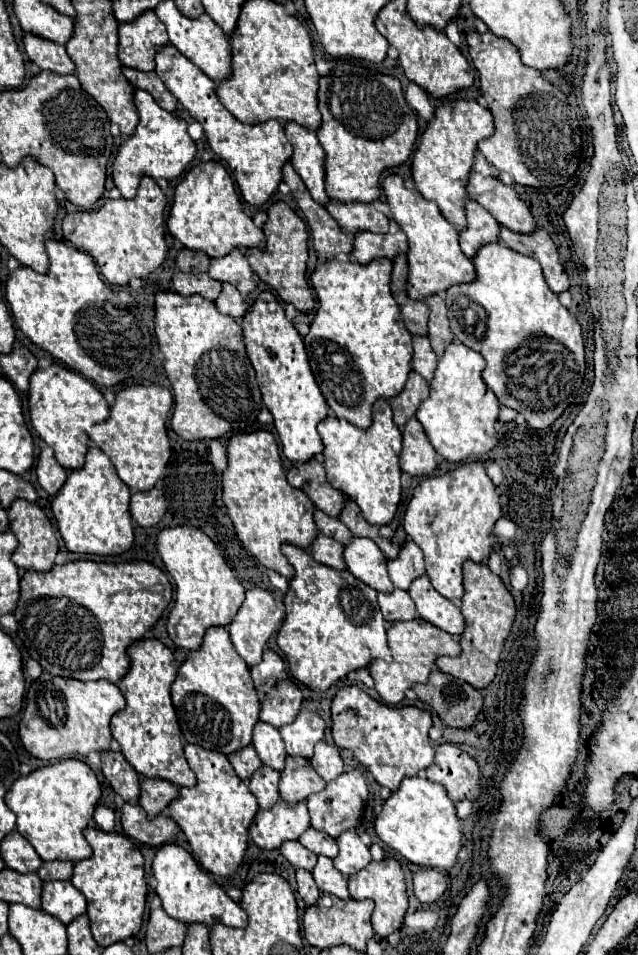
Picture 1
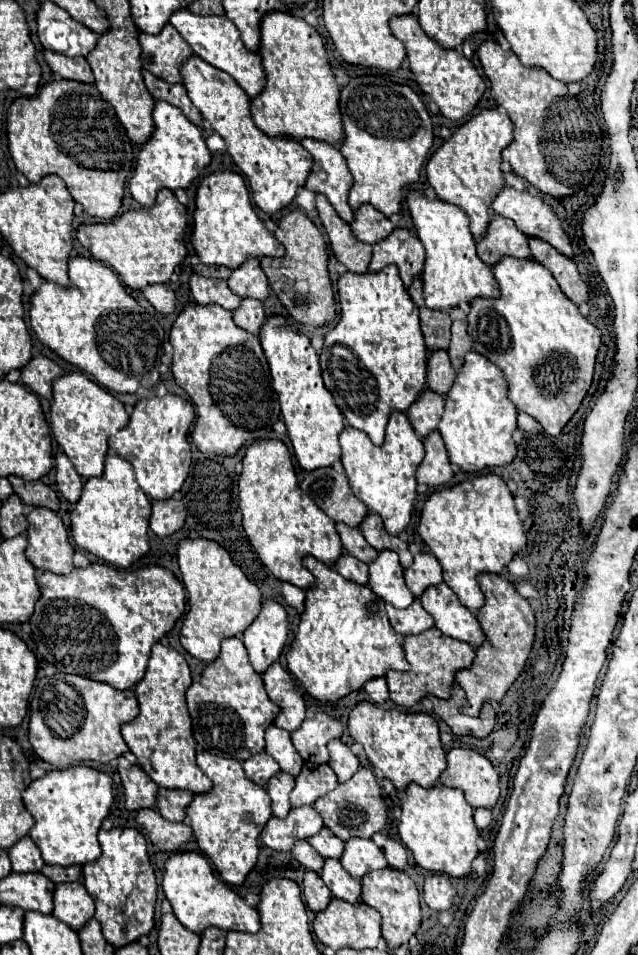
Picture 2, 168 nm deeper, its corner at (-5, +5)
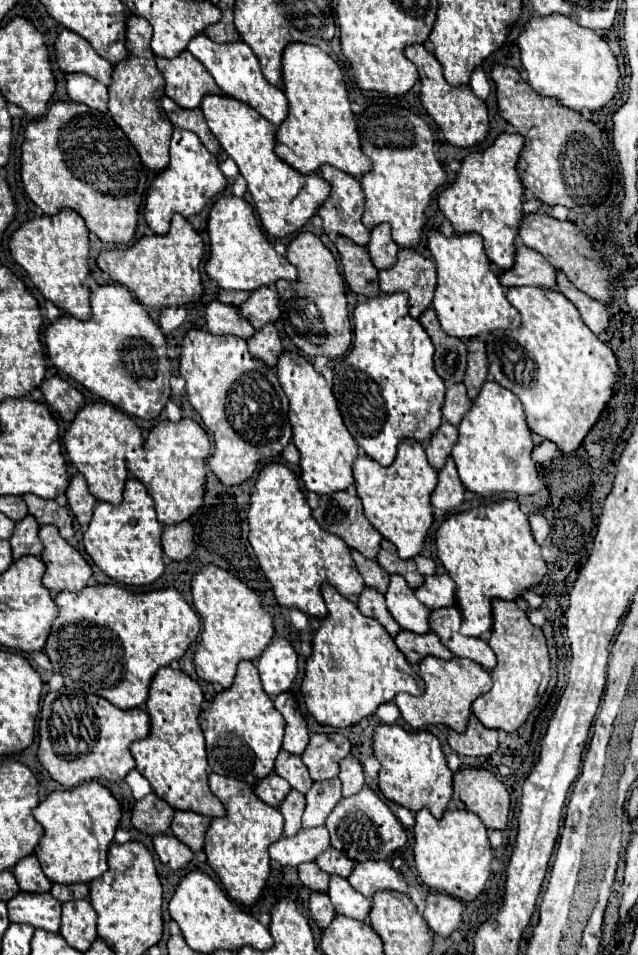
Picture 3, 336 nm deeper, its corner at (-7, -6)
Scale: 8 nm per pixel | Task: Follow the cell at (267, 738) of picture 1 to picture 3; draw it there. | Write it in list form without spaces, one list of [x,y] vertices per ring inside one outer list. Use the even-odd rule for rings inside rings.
[[[283,749],[279,751],[277,761],[275,761],[275,773],[277,773],[279,777],[287,779],[287,781],[291,783],[291,787],[297,789],[297,791],[303,793],[303,795],[309,791],[309,787],[311,787],[311,783],[313,783],[313,779],[309,777],[309,771],[307,771],[307,767],[303,765],[301,757],[291,755],[291,753],[283,751]]]

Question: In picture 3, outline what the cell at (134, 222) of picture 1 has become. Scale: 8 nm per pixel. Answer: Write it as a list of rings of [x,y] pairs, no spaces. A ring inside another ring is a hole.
[[[175,215],[171,221],[171,231],[167,235],[141,237],[125,251],[103,251],[97,259],[97,265],[103,273],[111,277],[113,283],[125,285],[131,293],[135,293],[141,305],[165,309],[199,303],[203,295],[199,263],[203,261],[203,257],[203,239],[183,215]]]

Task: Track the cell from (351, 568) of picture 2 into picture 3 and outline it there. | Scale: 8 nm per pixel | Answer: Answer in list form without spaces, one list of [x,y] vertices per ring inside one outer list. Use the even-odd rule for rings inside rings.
[[[365,589],[359,599],[357,599],[357,607],[359,611],[365,615],[365,617],[373,617],[377,619],[385,629],[387,633],[393,637],[395,633],[401,631],[399,623],[395,623],[395,619],[391,619],[391,613],[387,611],[387,605],[383,603],[383,595],[375,589]]]

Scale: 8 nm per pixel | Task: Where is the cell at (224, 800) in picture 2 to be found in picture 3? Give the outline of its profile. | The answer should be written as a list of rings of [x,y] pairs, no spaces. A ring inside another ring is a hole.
[[[217,773],[209,775],[209,787],[215,797],[225,805],[227,815],[223,819],[213,819],[205,835],[207,863],[217,873],[227,895],[243,905],[253,905],[269,879],[269,853],[267,847],[283,837],[283,815],[275,807],[267,807],[253,795],[253,789],[237,779],[223,777]]]

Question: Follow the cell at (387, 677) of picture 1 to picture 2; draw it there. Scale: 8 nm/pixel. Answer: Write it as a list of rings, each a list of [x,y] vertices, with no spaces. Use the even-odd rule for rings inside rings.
[[[429,628],[417,636],[405,636],[403,650],[405,650],[405,656],[407,656],[407,662],[411,664],[411,668],[407,672],[389,670],[385,674],[385,678],[387,678],[391,700],[405,708],[419,702],[425,694],[435,694],[439,698],[445,698],[455,680],[455,672],[461,668],[467,668],[475,656],[475,650],[471,644],[449,638],[449,636],[441,634],[437,628]]]

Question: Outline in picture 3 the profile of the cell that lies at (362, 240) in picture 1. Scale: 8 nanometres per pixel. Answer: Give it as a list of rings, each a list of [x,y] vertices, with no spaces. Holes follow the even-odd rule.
[[[401,249],[397,263],[391,269],[379,271],[379,283],[383,293],[407,293],[409,313],[419,319],[433,303],[437,269],[431,259],[425,259],[413,249]]]

